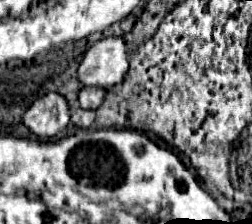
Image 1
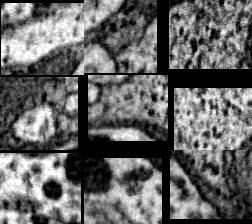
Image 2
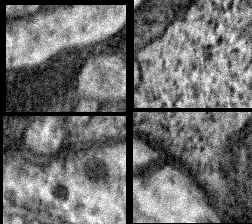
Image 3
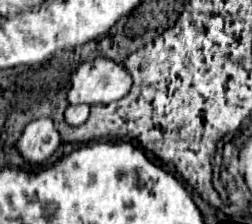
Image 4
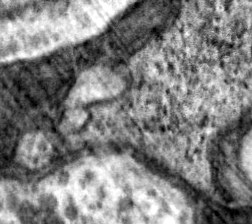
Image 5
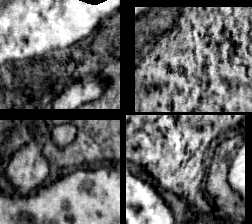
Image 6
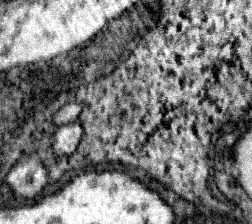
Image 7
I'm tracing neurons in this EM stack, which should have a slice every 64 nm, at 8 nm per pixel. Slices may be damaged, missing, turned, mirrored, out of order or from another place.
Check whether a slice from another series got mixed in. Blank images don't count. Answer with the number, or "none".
none

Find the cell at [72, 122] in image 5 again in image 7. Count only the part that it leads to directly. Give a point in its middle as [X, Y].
[66, 140]

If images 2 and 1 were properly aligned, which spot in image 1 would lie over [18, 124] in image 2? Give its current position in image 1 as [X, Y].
[27, 122]

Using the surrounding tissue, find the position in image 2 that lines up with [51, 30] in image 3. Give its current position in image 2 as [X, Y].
[43, 34]

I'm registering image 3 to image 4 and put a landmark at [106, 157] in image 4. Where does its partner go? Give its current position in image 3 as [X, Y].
[108, 165]

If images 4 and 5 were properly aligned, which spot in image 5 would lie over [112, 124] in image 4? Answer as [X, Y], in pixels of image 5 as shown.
[115, 126]

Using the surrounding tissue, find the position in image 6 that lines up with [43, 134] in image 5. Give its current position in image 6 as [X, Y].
[39, 140]

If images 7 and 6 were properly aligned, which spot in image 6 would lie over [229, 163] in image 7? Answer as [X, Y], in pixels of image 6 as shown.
[223, 168]

